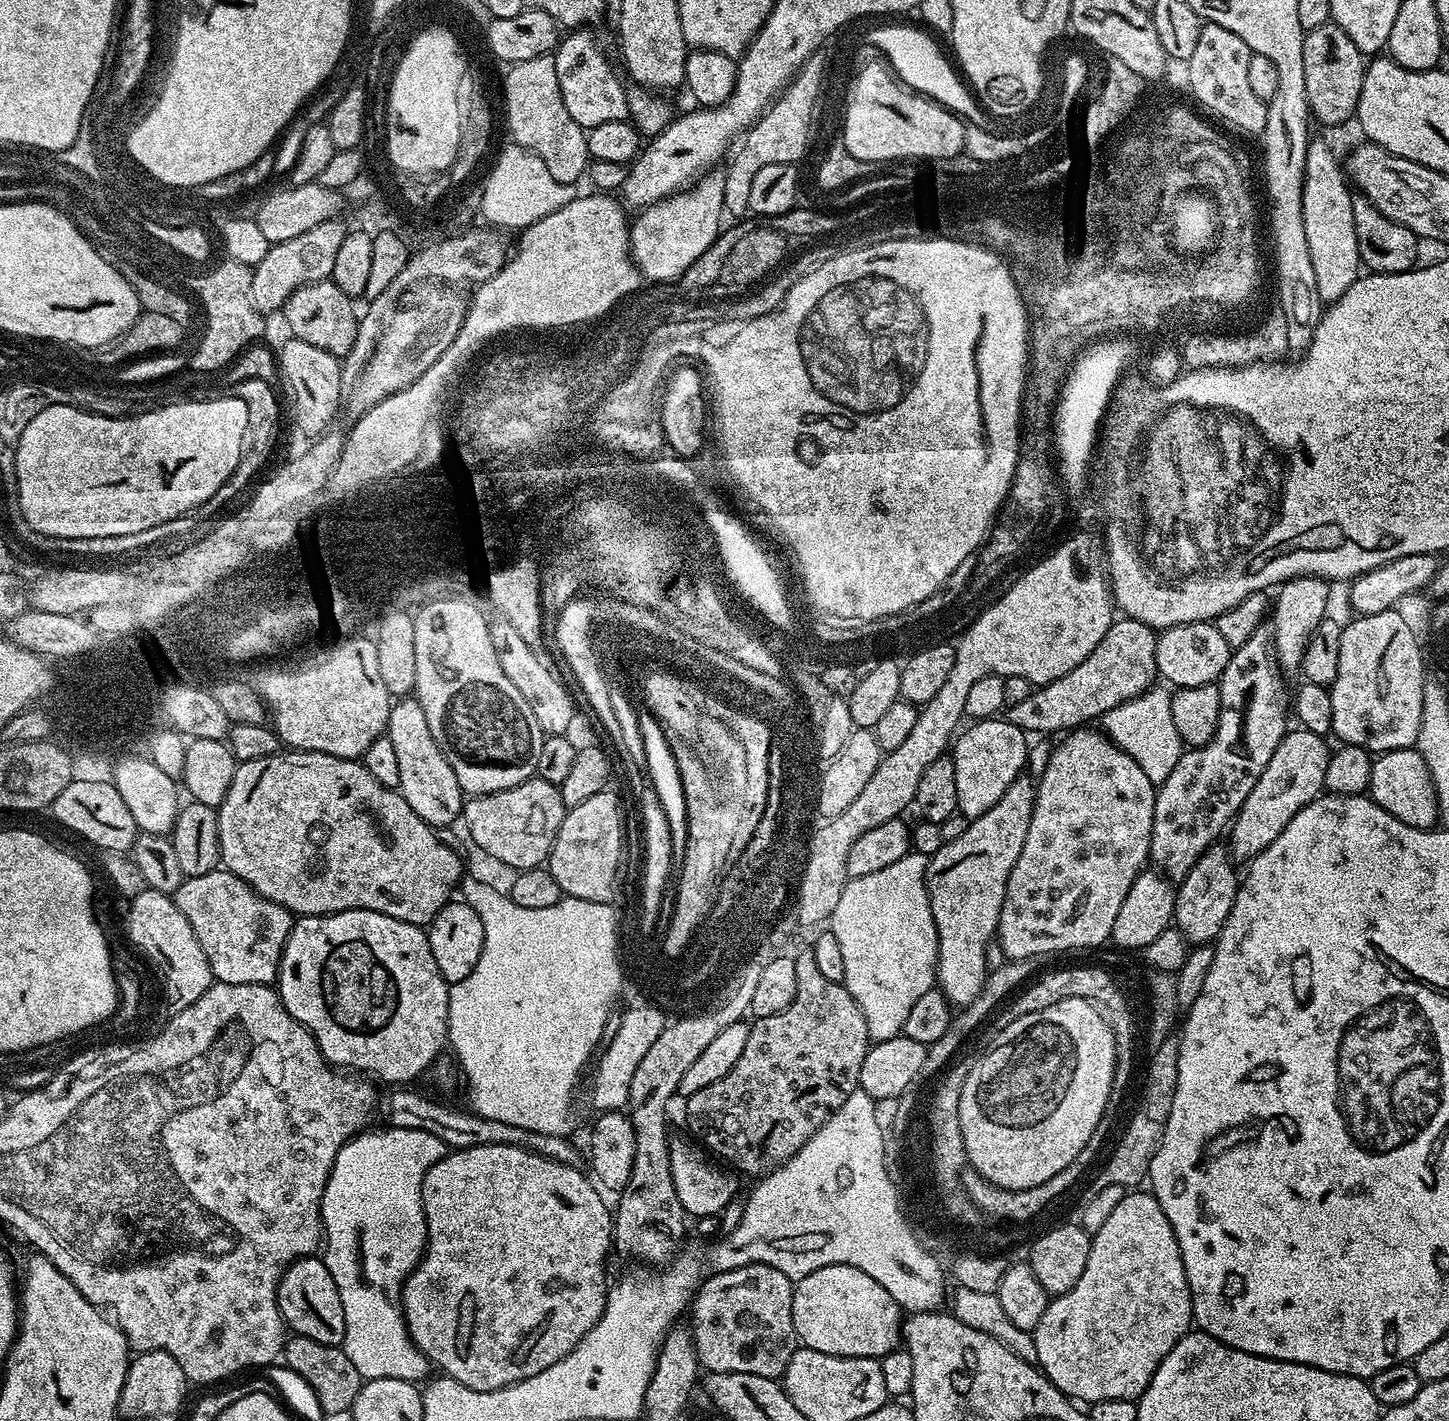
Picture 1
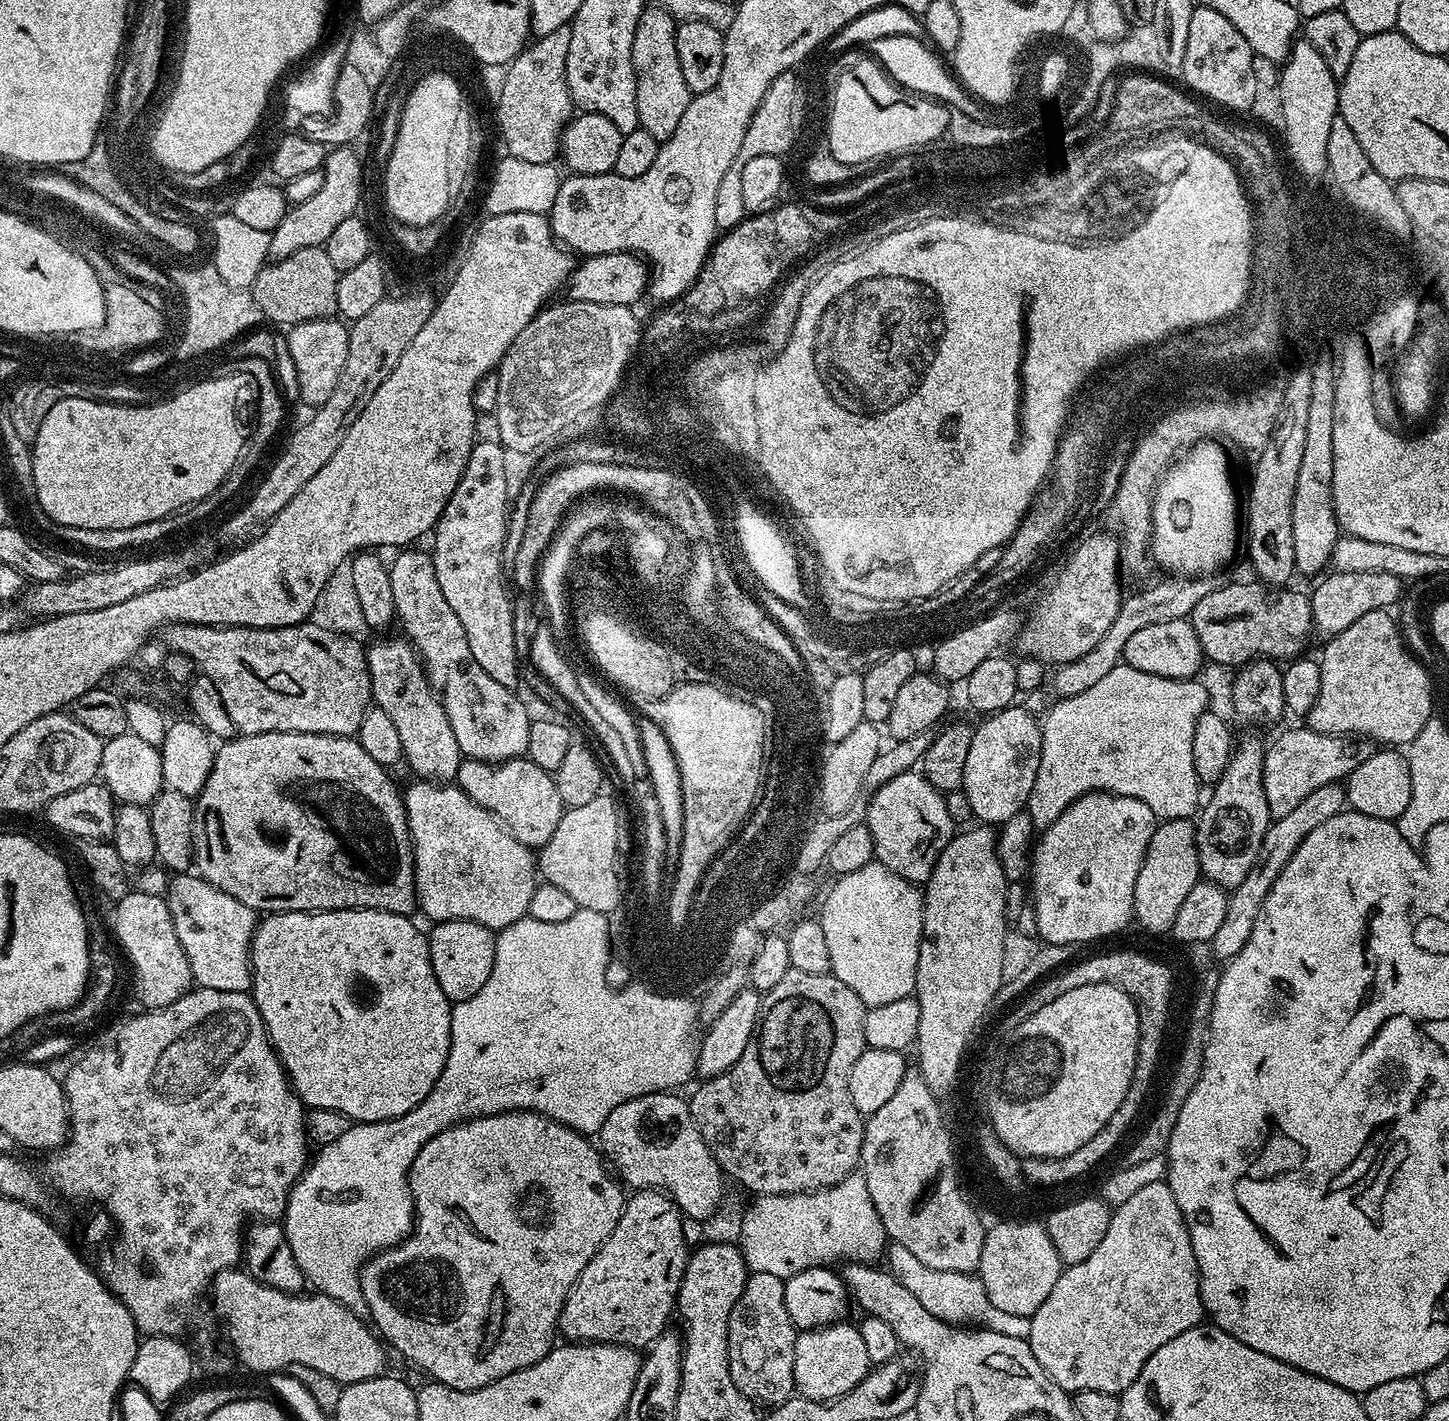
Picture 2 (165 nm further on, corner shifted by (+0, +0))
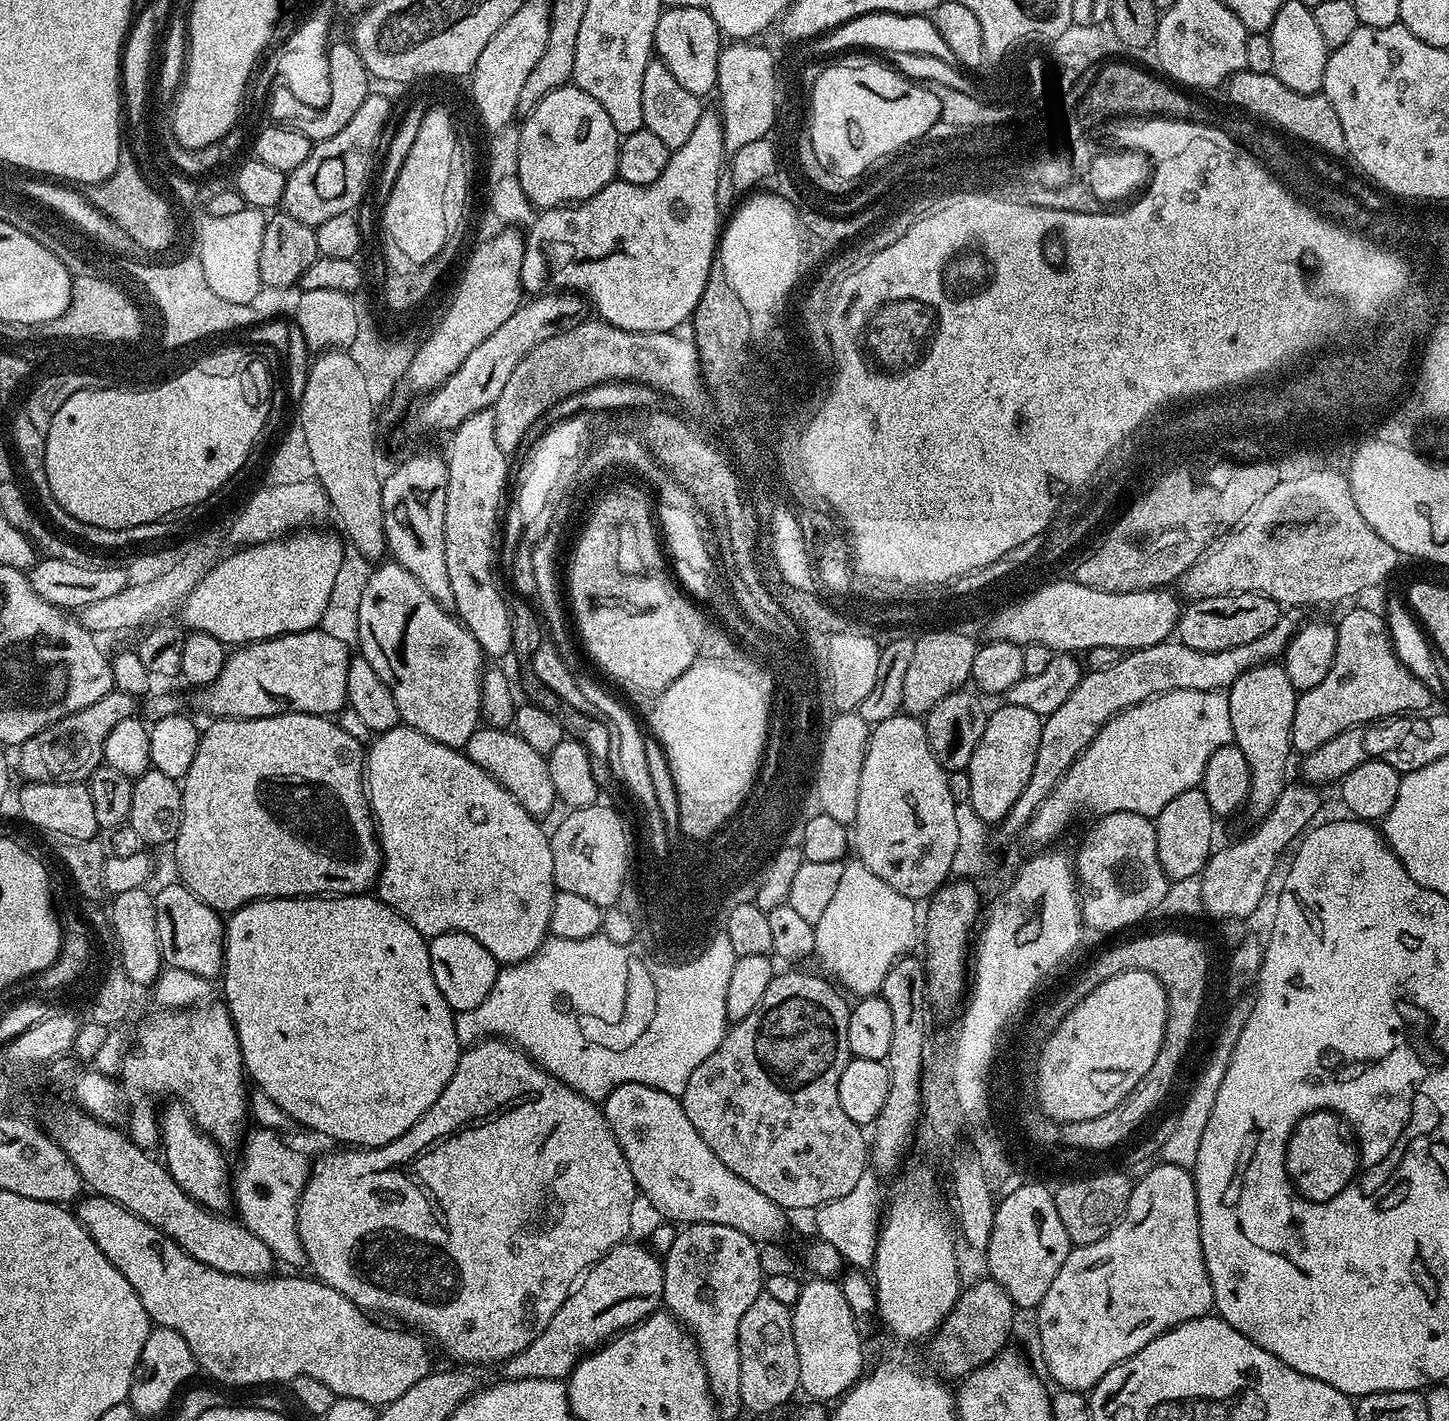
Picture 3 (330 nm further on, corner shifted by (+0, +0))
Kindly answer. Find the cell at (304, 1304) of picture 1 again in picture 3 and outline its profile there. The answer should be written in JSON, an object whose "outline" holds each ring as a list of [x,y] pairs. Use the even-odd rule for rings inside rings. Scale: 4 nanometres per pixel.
{"outline":[[[168,1102],[163,1105],[158,1116],[160,1125],[159,1147],[164,1148],[163,1163],[168,1173],[182,1186],[182,1190],[194,1202],[198,1202],[203,1208],[209,1208],[212,1212],[227,1213],[234,1204],[234,1184],[230,1179],[230,1168],[220,1157],[221,1145],[211,1136],[201,1132],[195,1118],[189,1112],[188,1107],[179,1102]]]}

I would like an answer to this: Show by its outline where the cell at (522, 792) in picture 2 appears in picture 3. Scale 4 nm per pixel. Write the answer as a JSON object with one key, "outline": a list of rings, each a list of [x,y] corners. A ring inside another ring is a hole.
{"outline":[[[478,727],[474,734],[470,734],[470,742],[466,742],[462,751],[470,758],[470,762],[482,766],[486,774],[493,776],[532,816],[544,818],[552,807],[557,807],[558,801],[554,782],[550,782],[547,756],[538,754],[538,750],[533,750],[514,730]]]}

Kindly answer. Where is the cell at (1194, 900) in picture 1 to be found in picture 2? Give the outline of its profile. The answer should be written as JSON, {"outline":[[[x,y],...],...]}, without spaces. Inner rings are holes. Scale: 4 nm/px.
{"outline":[[[1256,736],[1249,740],[1237,739],[1226,774],[1222,774],[1218,783],[1211,785],[1209,792],[1212,793],[1209,796],[1207,793],[1194,820],[1200,875],[1207,883],[1225,890],[1236,888],[1238,882],[1246,878],[1250,866],[1254,866],[1254,858],[1258,858],[1268,825],[1273,821],[1264,785],[1265,751],[1265,741]]]}

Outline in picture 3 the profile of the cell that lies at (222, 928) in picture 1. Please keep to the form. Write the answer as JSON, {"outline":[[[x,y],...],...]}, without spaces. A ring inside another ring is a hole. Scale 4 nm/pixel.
{"outline":[[[173,882],[154,896],[154,922],[158,930],[161,961],[167,967],[198,974],[212,982],[224,971],[224,929],[221,913],[215,912],[206,902],[196,897],[186,885]]]}

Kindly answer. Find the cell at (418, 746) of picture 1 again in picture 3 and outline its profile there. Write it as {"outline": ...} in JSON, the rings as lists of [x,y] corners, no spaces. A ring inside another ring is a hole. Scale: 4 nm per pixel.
{"outline":[[[395,562],[387,563],[371,569],[362,593],[356,636],[359,655],[364,656],[382,682],[390,686],[390,694],[394,694],[394,702],[398,702],[400,719],[407,727],[426,734],[426,738],[434,742],[442,742],[442,746],[463,750],[466,742],[470,742],[470,734],[482,724],[480,682],[486,657],[472,631],[449,609],[434,602],[410,570]]]}

